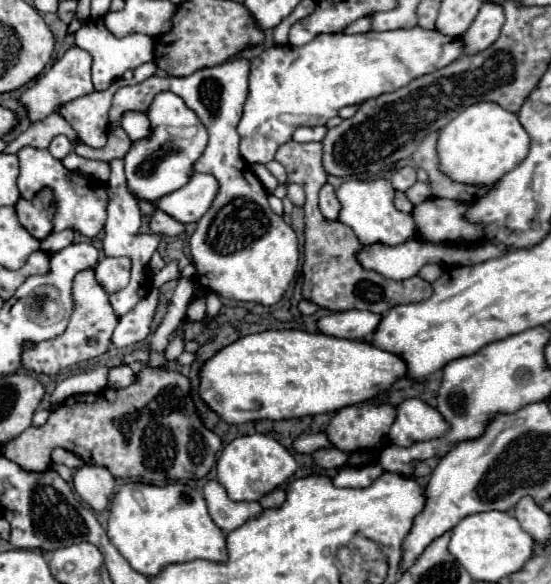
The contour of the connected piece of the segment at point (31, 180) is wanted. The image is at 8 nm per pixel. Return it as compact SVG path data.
M22 147L16 153L20 161L20 177L18 177L18 189L24 199L32 199L36 191L42 187L52 187L56 195L56 217L54 217L54 231L74 229L80 231L84 237L96 237L106 223L106 205L108 205L108 193L102 183L96 179L72 173L68 171L58 159L54 159L48 149L36 149L36 147Z

